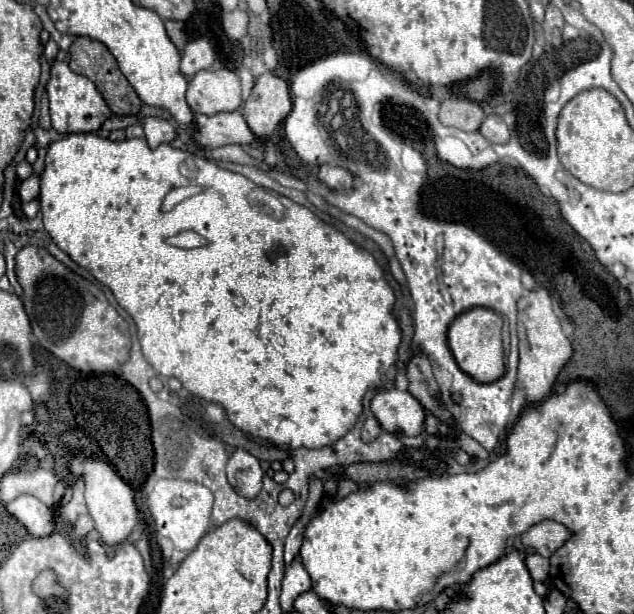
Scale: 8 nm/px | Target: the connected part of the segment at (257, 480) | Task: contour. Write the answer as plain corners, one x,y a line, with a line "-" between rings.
237,449
227,463
229,485
245,499
255,499
259,495
264,476
259,461
243,449

